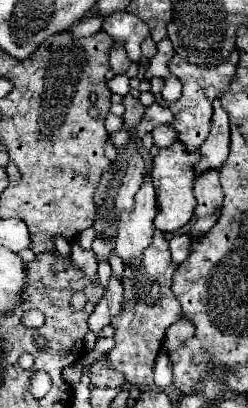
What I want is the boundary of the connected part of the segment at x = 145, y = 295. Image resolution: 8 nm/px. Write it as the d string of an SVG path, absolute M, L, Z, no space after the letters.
M156 230L154 242L144 250L142 260L136 260L136 264L126 264L124 270L124 312L112 320L112 326L116 328L114 340L116 346L108 352L108 362L114 370L122 372L128 380L128 384L148 390L152 388L152 368L154 360L158 356L158 350L164 340L164 332L170 324L174 324L180 318L180 304L176 296L172 294L172 274L176 270L176 264L170 260L168 240L166 236Z

